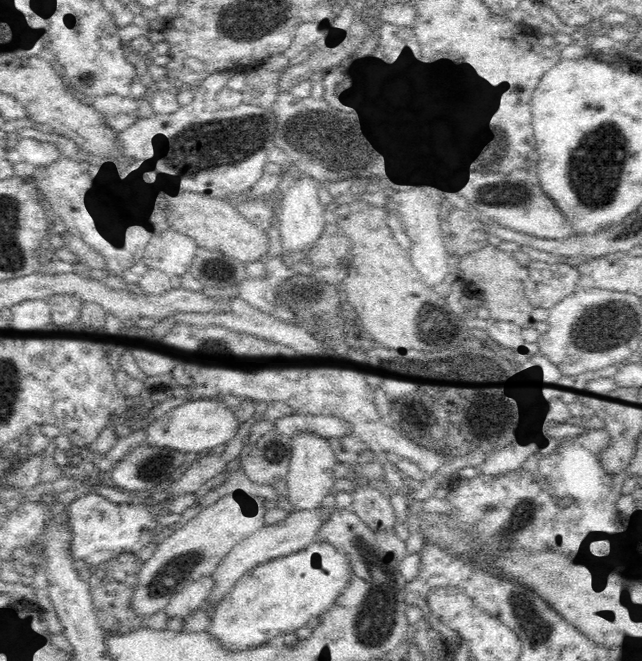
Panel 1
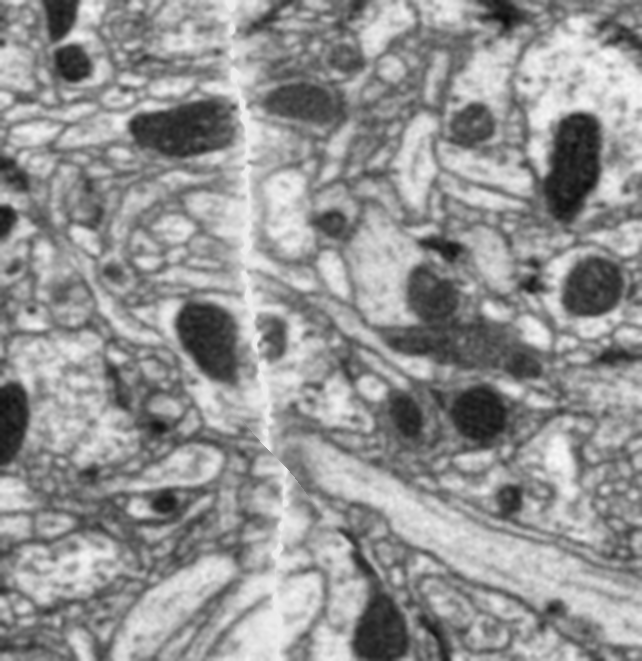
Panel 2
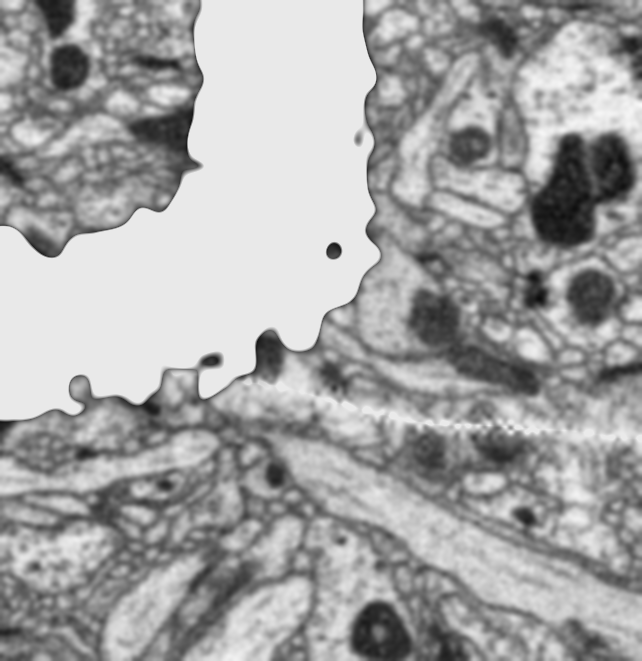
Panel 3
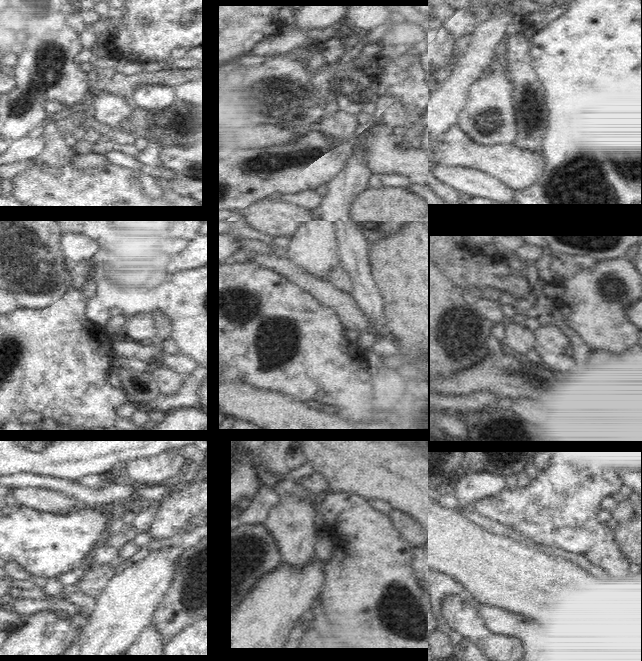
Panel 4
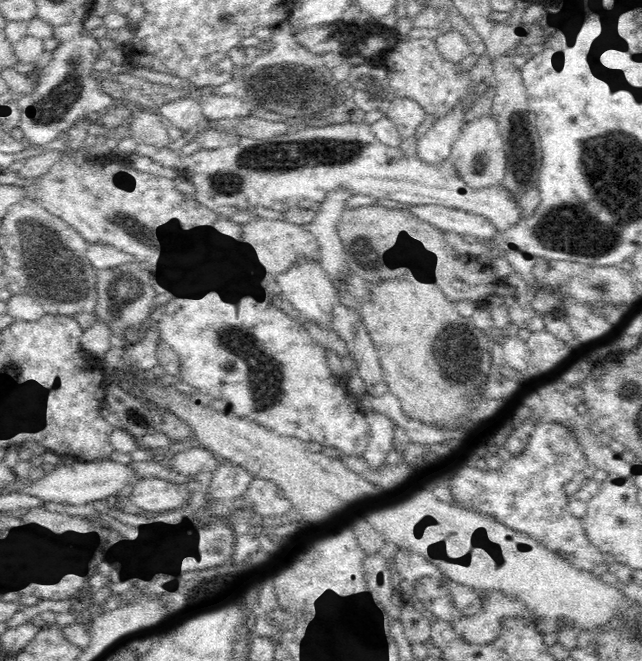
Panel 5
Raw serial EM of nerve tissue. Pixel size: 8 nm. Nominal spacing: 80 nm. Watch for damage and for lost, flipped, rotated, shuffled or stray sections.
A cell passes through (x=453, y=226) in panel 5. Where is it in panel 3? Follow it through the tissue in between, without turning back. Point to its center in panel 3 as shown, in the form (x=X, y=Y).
(x=474, y=215)

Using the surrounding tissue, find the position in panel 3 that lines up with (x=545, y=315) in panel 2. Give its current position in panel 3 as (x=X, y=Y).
(x=545, y=332)

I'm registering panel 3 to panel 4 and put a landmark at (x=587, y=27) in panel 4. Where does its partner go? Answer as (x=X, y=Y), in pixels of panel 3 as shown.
(x=565, y=53)

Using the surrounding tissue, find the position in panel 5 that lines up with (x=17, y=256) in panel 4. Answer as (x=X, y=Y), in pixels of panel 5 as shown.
(x=42, y=263)

